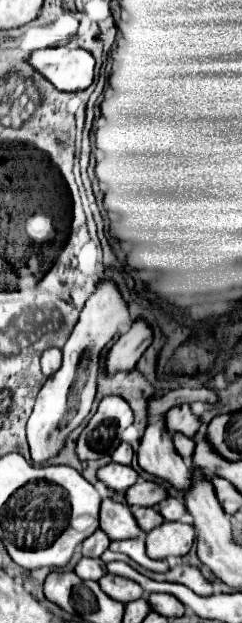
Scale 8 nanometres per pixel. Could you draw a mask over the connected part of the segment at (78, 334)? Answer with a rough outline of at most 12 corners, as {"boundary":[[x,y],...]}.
{"boundary":[[112,281],[86,301],[26,425],[34,463],[90,413],[100,351],[128,321]]}

